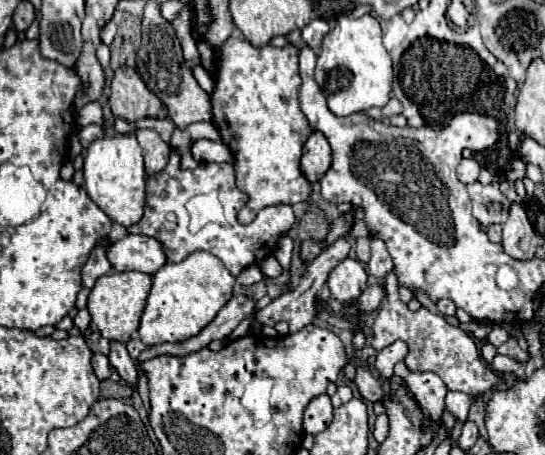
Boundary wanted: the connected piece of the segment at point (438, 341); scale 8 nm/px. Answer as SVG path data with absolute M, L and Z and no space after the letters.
M393 271L387 273L385 277L387 297L373 325L375 333L373 347L379 351L397 339L403 339L409 345L409 353L405 357L405 365L409 371L433 371L443 379L443 383L451 391L463 391L467 395L481 395L483 391L489 391L499 381L499 377L481 357L473 337L467 335L463 329L449 325L441 315L429 313L425 307L421 307L419 311L409 311L409 307L401 303L397 287L399 281L395 273Z

